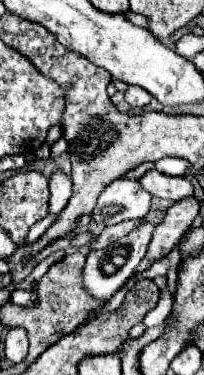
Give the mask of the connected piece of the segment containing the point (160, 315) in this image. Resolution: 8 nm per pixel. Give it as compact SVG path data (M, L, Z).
M167 286L167 290L161 292L161 298L159 298L157 306L145 316L145 320L143 320L145 326L149 328L149 326L159 326L159 324L163 324L163 322L167 320L169 312L171 312L171 304L173 304L173 298L171 298L171 290L169 290L169 286Z

